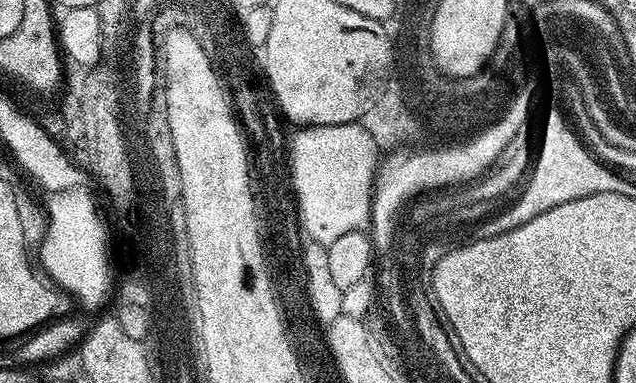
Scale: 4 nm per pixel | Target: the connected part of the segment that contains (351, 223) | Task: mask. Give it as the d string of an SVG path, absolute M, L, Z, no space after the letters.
M356 122L353 124L316 124L314 126L307 126L298 129L299 140L296 140L295 150L295 172L296 172L296 184L299 187L299 196L302 197L302 201L299 204L297 211L298 222L301 225L302 231L306 233L310 239L316 244L322 244L324 246L337 242L337 238L341 238L341 234L349 234L350 232L358 232L368 227L371 218L371 201L372 201L372 188L375 186L375 177L380 171L379 166L379 148L375 145L375 140L369 133L363 129L362 123Z

